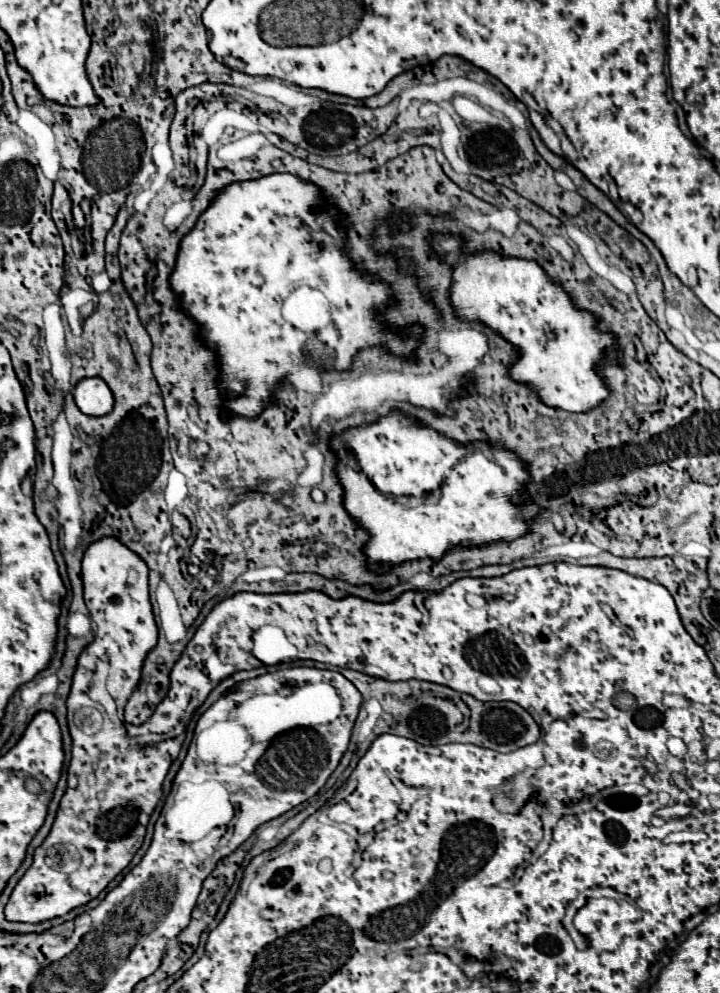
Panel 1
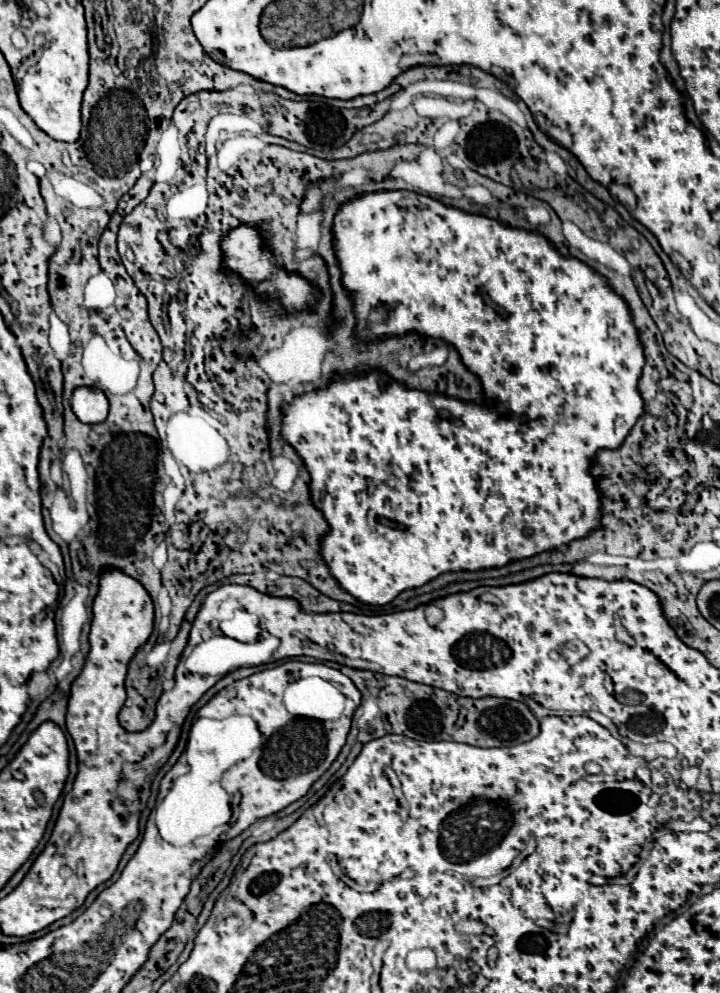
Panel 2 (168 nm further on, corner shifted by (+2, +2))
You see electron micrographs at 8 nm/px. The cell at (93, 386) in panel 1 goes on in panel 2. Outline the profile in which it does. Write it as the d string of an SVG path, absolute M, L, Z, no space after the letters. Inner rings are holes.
M76 388L72 394L72 412L84 424L100 424L108 416L108 400L98 388Z

